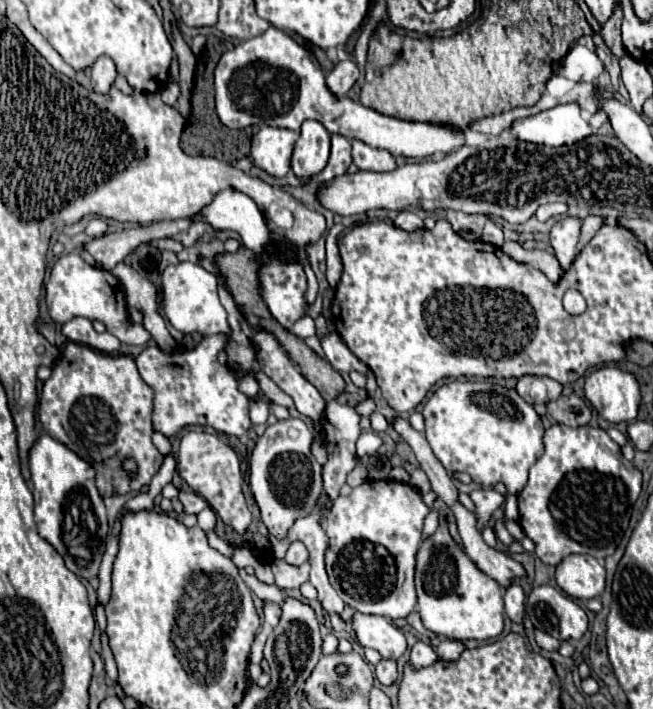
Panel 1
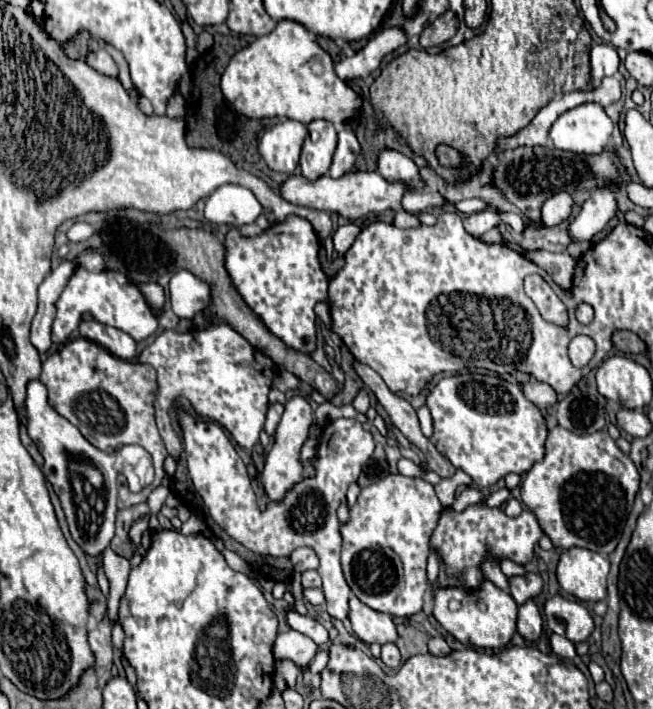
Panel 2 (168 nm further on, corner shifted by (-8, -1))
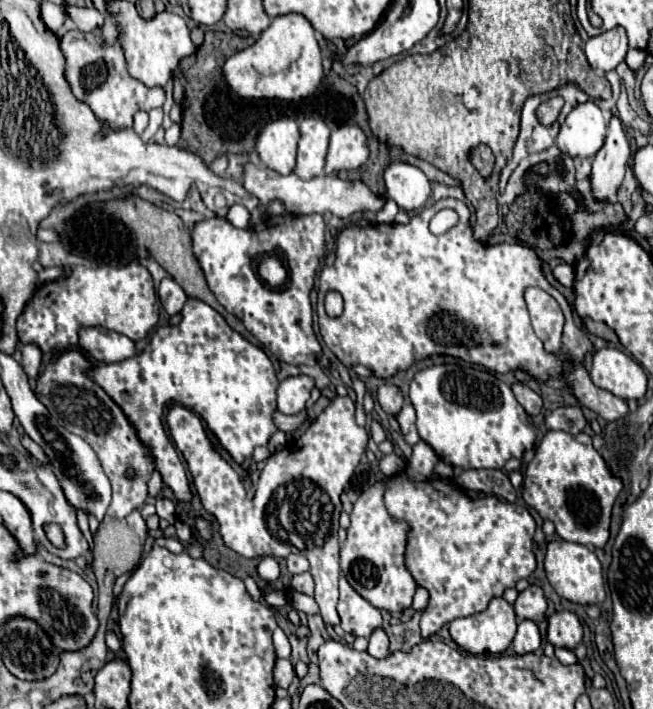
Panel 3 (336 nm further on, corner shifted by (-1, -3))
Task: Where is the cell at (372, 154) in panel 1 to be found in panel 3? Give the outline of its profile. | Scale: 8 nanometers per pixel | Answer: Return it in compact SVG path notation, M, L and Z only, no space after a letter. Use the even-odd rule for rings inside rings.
M391 163L383 171L387 197L393 199L401 209L415 211L427 203L431 197L429 179L423 175L421 169L409 163Z

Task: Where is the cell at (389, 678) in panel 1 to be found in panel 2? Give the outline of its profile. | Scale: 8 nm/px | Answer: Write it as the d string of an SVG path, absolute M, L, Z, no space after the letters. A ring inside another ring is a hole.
M386 643L386 645L382 645L380 659L382 659L384 665L388 665L388 667L398 667L398 665L400 665L400 651L398 651L396 643Z

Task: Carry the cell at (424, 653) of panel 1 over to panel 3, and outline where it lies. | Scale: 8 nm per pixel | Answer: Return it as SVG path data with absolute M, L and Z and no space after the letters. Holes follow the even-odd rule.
M395 475L385 493L387 511L405 519L411 525L407 543L407 569L413 573L417 585L429 589L429 605L421 617L421 637L429 639L437 629L457 617L469 617L487 607L493 597L501 597L507 587L513 587L519 579L529 577L535 571L533 533L537 529L527 507L507 503L495 495L483 499L469 499L461 487L455 487L449 479L433 477L427 483L411 483L405 475Z

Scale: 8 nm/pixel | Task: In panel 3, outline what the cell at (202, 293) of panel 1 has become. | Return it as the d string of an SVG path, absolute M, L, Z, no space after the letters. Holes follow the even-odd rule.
M165 277L165 279L159 283L157 295L159 295L159 301L161 301L163 309L165 309L169 315L181 313L183 305L187 303L187 295L185 295L185 291L181 289L179 283L175 283L173 277Z

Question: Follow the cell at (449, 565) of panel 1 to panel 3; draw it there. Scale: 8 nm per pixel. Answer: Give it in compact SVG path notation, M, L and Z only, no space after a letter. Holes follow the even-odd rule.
M495 597L495 599L491 599L491 603L485 611L465 617L465 619L453 619L447 627L449 627L451 639L461 649L465 649L473 655L497 655L497 653L503 653L509 647L509 643L513 641L513 635L517 631L517 617L515 617L513 607L503 597Z

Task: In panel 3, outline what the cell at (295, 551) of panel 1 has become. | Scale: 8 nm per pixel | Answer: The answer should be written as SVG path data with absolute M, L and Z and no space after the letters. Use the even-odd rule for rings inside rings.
M289 555L287 557L287 569L289 573L305 573L309 569L309 561L303 555Z

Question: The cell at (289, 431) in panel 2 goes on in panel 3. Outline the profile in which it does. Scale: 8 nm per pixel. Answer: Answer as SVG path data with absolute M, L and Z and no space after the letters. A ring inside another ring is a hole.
M307 375L289 377L279 383L277 389L277 411L283 415L297 415L305 409L305 403L309 399L309 391L313 389L313 379Z

